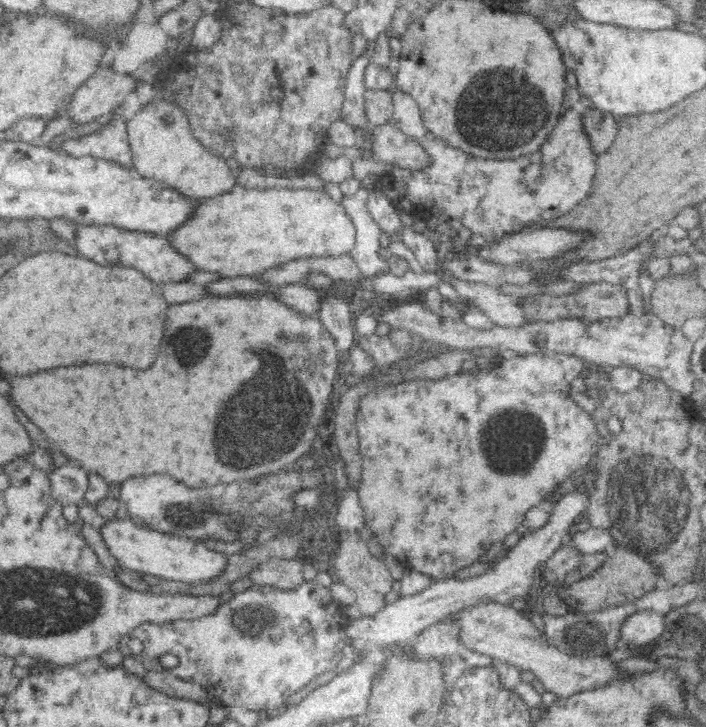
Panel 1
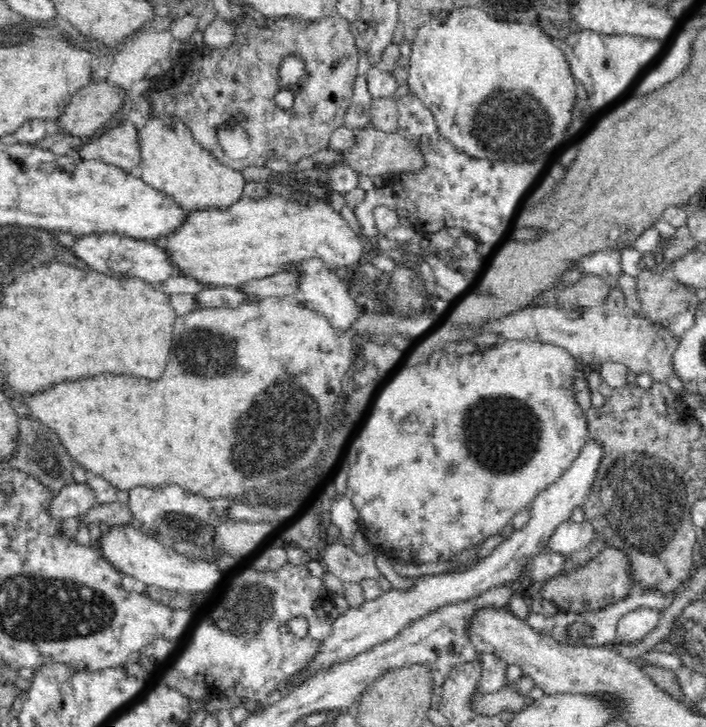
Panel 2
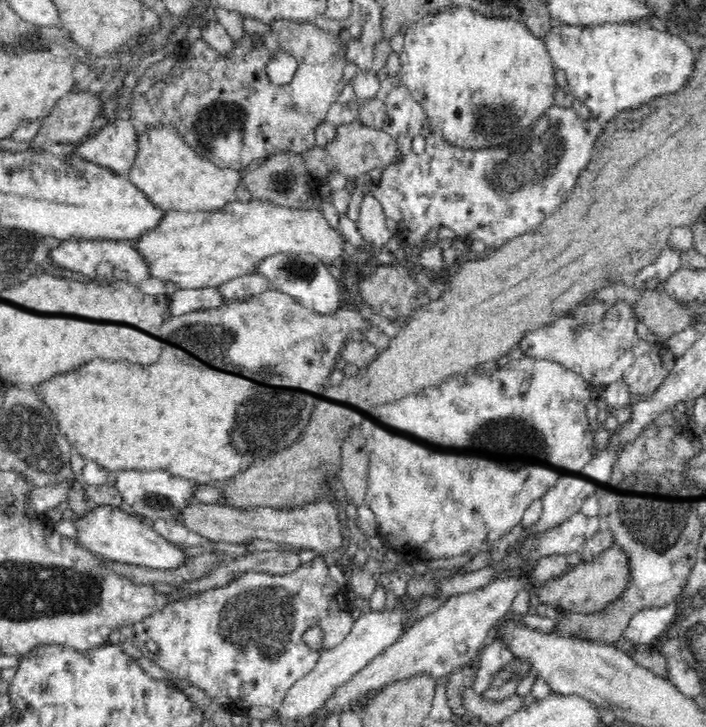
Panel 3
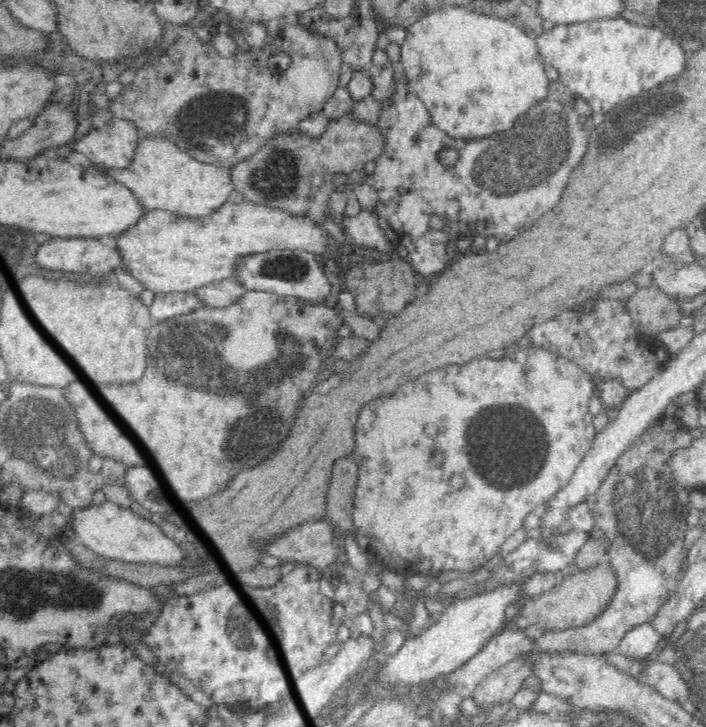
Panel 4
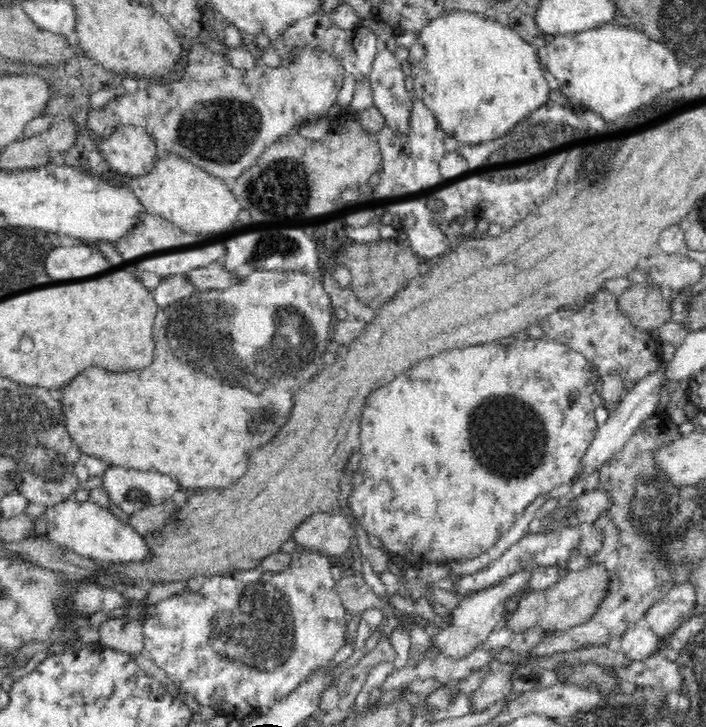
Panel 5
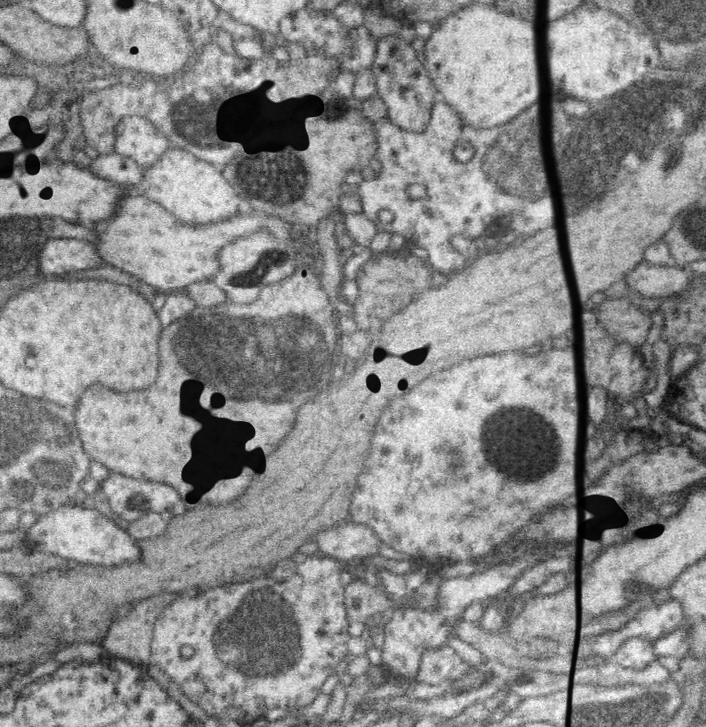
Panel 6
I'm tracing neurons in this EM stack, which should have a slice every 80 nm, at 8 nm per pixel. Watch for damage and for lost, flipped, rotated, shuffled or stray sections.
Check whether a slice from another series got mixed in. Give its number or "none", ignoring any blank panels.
none

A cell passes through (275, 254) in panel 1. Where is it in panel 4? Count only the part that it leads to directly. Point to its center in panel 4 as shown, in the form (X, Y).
(169, 254)

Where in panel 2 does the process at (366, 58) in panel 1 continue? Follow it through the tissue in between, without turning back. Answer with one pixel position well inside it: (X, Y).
(359, 116)

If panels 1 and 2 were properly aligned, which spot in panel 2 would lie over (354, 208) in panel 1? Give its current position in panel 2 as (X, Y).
(362, 215)

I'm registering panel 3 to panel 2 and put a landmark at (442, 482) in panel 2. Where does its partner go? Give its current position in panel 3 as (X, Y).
(459, 476)

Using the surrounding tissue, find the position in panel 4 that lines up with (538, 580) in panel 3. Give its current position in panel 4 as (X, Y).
(530, 593)

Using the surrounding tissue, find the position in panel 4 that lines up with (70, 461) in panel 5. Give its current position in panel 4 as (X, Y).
(88, 461)

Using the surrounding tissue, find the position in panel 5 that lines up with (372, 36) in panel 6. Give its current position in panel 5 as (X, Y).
(366, 45)

